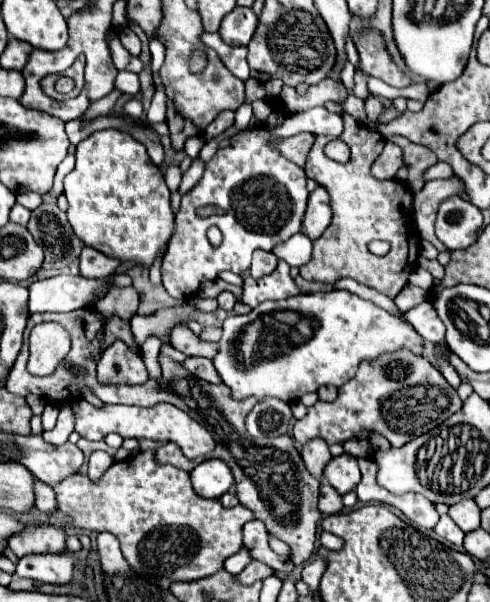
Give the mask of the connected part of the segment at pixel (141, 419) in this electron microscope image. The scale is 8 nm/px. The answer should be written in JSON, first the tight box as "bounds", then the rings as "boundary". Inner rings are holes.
{"bounds":[75,400,215,458],"boundary":[[[79,400],[75,406],[75,432],[87,440],[103,440],[109,432],[117,432],[123,438],[151,438],[161,442],[175,442],[183,450],[187,458],[197,456],[211,456],[215,450],[215,438],[203,428],[199,422],[193,422],[189,414],[169,403],[159,403],[153,407],[113,406],[107,404],[105,408],[95,408],[87,400]]]}

